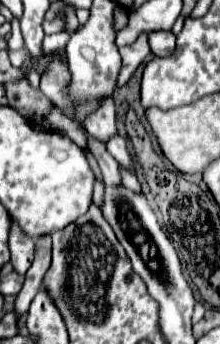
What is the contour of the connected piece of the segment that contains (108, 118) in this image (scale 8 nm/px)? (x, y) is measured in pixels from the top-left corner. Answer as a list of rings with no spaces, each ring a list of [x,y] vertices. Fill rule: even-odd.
[[[103,98],[103,106],[99,106],[99,110],[93,110],[83,120],[83,126],[91,136],[95,136],[101,142],[107,142],[117,132],[113,98]]]

